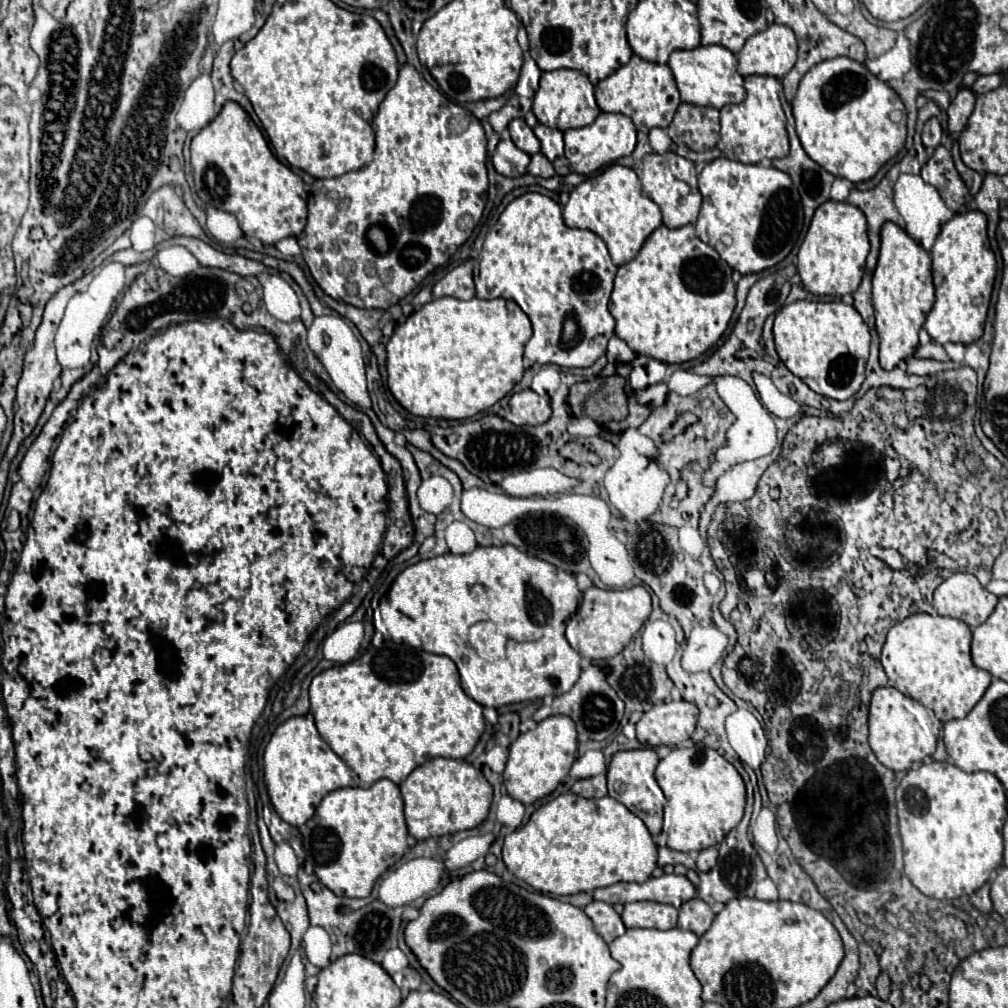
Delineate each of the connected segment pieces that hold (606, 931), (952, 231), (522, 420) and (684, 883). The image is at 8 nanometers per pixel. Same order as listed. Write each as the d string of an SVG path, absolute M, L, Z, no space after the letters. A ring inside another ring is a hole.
M591 901L585 907L585 913L593 921L597 933L605 939L605 943L611 943L615 937L625 933L625 925L621 917L615 913L615 909L609 903L603 901Z
M979 211L957 213L949 219L935 245L931 247L933 261L933 285L935 285L935 305L927 315L925 331L941 345L945 343L975 343L983 335L983 323L987 317L987 307L993 291L993 281L997 275L995 253L991 251L987 239L987 217Z
M531 389L513 393L509 399L509 411L505 415L513 425L541 425L551 417L549 399L537 395Z
M659 875L643 883L643 899L681 907L697 895L695 885L685 875Z

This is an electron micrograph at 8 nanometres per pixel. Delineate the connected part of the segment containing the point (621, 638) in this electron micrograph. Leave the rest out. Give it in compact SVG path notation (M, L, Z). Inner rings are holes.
M637 585L623 591L609 591L591 587L583 593L583 601L577 613L567 623L569 645L587 661L615 657L631 641L631 637L643 627L651 615L651 595L645 587Z

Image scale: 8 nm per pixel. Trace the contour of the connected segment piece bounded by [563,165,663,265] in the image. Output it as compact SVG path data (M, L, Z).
M609 165L601 173L577 185L571 191L567 205L563 207L563 221L567 227L589 229L597 233L607 243L611 261L615 265L629 263L639 253L645 239L663 225L661 209L643 195L637 173L621 165Z

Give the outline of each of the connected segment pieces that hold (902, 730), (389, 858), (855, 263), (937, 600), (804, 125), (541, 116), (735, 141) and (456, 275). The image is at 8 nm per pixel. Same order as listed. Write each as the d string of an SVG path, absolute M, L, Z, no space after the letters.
M879 687L873 691L871 703L869 703L869 745L877 759L891 771L909 771L913 763L921 763L927 755L935 753L937 737L933 733L931 725L931 711L923 707L919 701L905 697L901 691L893 687Z
M379 779L373 787L345 787L331 791L323 797L319 807L315 809L312 819L305 823L303 847L315 861L317 879L327 885L339 897L367 897L373 889L377 877L387 871L393 863L397 863L407 849L407 827L403 817L403 799L400 788L389 779Z
M825 201L817 207L807 237L797 255L797 269L803 287L813 295L843 297L847 293L855 293L865 273L867 253L869 239L863 211L845 201Z
M953 573L945 579L933 595L933 607L939 615L965 621L969 627L977 627L993 613L997 597L989 593L975 575Z
M849 57L821 61L803 75L793 99L793 117L805 153L835 177L849 179L855 185L871 179L887 161L891 161L903 149L907 137L907 111L899 95L869 73L865 65Z
M557 69L557 71L541 73L541 85L539 85L533 101L535 99L537 99L537 107L533 105L533 113L535 113L537 121L547 127L559 129L559 131L591 125L597 119L597 115L601 113L599 105L595 103L595 93L593 93L591 81L587 81L587 77L583 73L573 71L573 69Z
M769 75L745 77L747 97L739 105L720 109L720 140L717 147L727 159L741 163L759 163L761 159L779 159L789 153L782 83Z
M467 259L465 263L451 269L441 281L433 287L433 297L457 297L457 299L473 299L475 285L473 285L473 261Z

